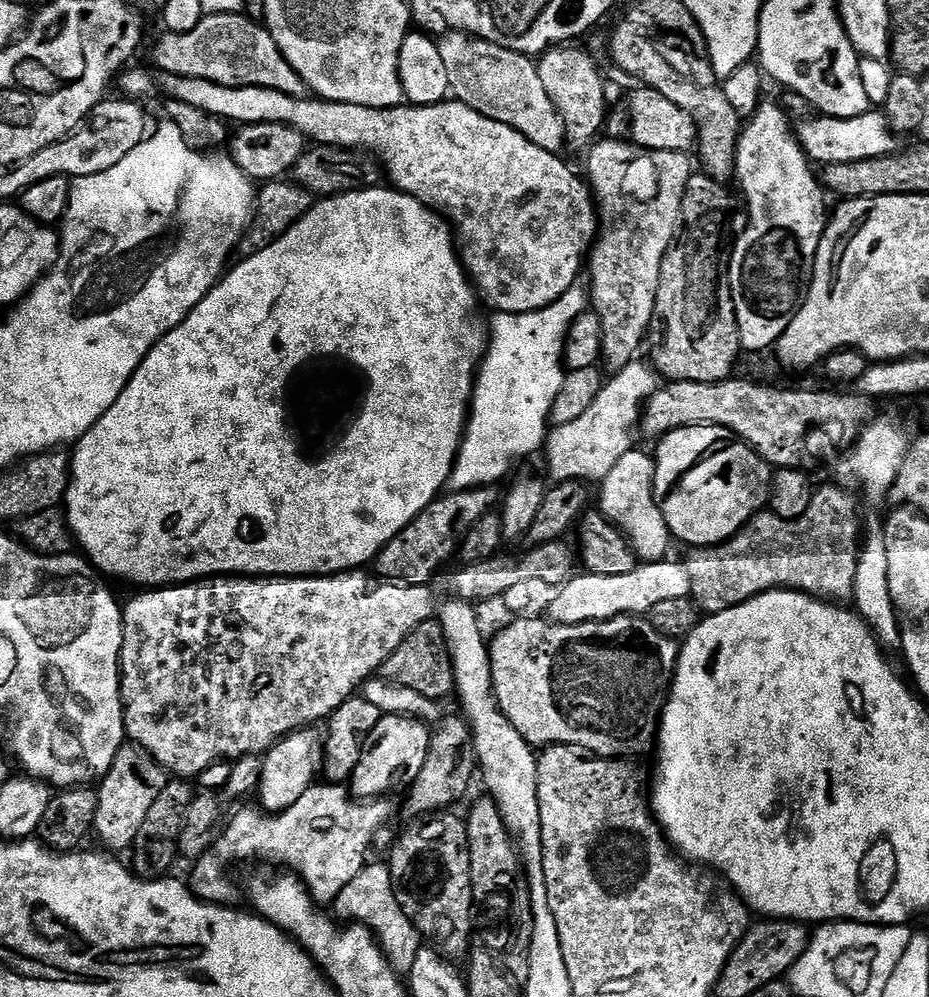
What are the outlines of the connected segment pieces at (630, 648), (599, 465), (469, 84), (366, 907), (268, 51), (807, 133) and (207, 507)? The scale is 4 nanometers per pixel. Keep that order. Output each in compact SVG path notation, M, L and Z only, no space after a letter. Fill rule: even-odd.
M643 615L639 616L615 616L609 620L599 620L598 622L586 622L585 624L553 624L551 620L547 618L541 618L541 620L524 620L528 618L516 618L512 625L508 629L502 630L497 636L493 637L490 641L490 651L492 660L492 674L493 674L493 695L496 696L497 706L509 720L510 725L514 726L515 730L518 730L518 734L525 739L526 743L531 746L547 746L549 744L573 744L574 747L583 750L585 753L593 756L606 756L609 758L633 758L632 756L640 756L643 752L651 753L654 745L658 740L658 733L660 730L660 717L664 714L664 707L668 705L668 693L672 691L672 679L676 677L677 661L680 659L680 648L677 641L670 636L664 636L660 631L653 626Z
M633 362L621 368L605 383L604 389L594 398L594 406L580 415L576 421L561 428L553 427L546 437L546 453L548 452L548 468L552 471L552 480L582 480L585 482L602 482L622 454L626 454L633 447L632 431L638 428L642 420L642 406L647 405L658 387L658 376L651 367L649 369L641 362Z
M466 32L443 33L438 40L442 63L446 65L448 91L466 106L494 118L496 124L505 124L518 130L530 142L542 146L548 152L559 153L566 144L564 123L538 78L537 61L523 52L515 52L492 44L489 40L479 40Z
M384 862L382 864L372 863L365 863L358 878L346 882L342 894L336 896L334 908L337 908L345 916L345 921L364 924L375 934L380 942L380 947L384 949L384 953L397 973L411 973L414 958L418 958L422 940L416 933L415 926L412 925L413 917L400 905L398 888L392 879L389 865Z
M218 12L205 15L189 33L164 34L152 56L161 68L159 71L169 76L202 78L206 82L234 88L258 86L291 96L304 96L306 92L304 79L296 73L294 66L290 66L290 62L286 62L267 27L247 14Z
M869 110L854 118L834 118L823 114L799 125L798 139L808 159L820 166L841 164L842 162L862 162L866 158L882 158L897 151L898 139L891 122L880 110Z
M391 186L364 188L360 192L343 192L341 196L321 199L319 203L309 208L308 213L286 234L265 244L263 248L253 251L232 273L230 272L217 283L215 288L211 288L205 294L202 302L198 302L198 306L178 327L167 332L149 350L136 373L130 378L130 382L126 382L126 390L118 394L118 402L114 402L114 406L110 406L110 410L106 410L106 414L102 414L102 418L98 418L98 422L94 422L92 429L81 440L77 440L71 449L68 493L64 496L62 504L66 509L68 525L79 551L83 553L97 573L105 577L106 575L117 576L118 579L129 580L132 584L144 584L140 586L175 586L185 582L195 582L201 578L216 578L221 574L259 574L264 578L275 578L278 576L327 576L356 570L364 566L360 564L366 563L367 560L368 563L375 561L376 555L415 516L422 514L422 510L431 506L432 501L445 491L448 475L451 474L452 467L456 464L456 451L460 449L460 441L464 435L466 417L470 411L472 386L476 382L480 361L484 358L490 335L486 327L486 316L480 313L482 304L478 299L478 293L472 287L468 273L462 267L452 225L440 213L431 211L413 196L398 192Z

